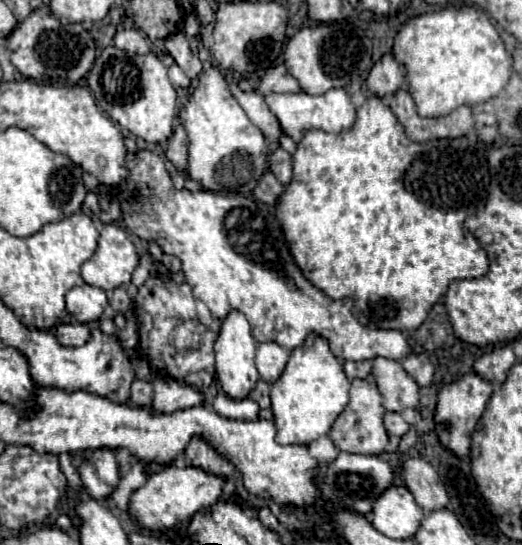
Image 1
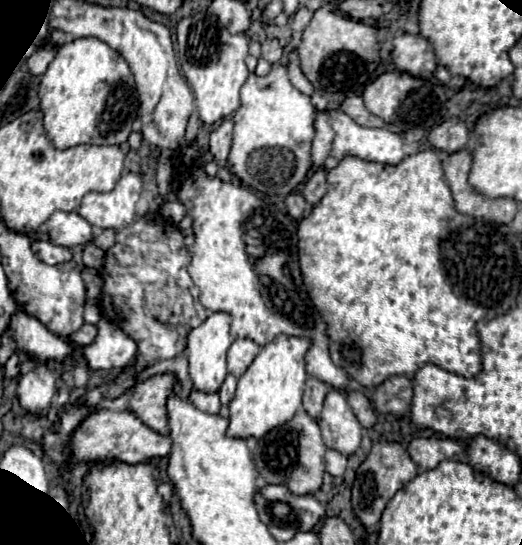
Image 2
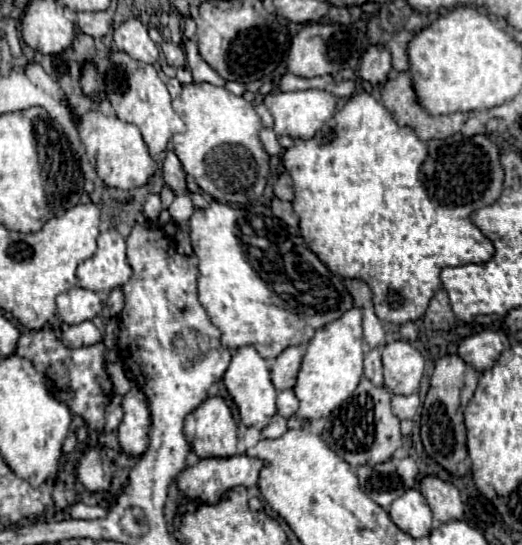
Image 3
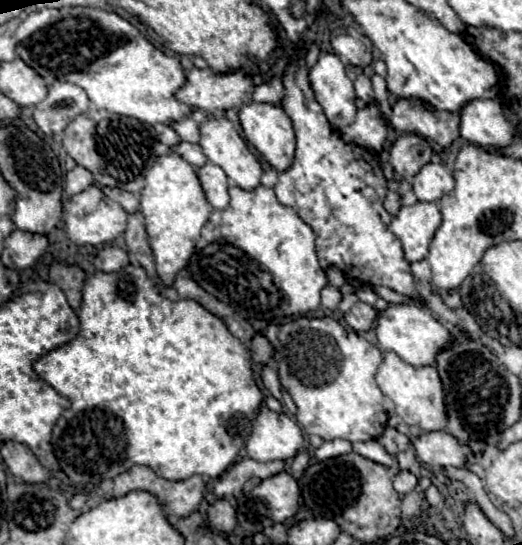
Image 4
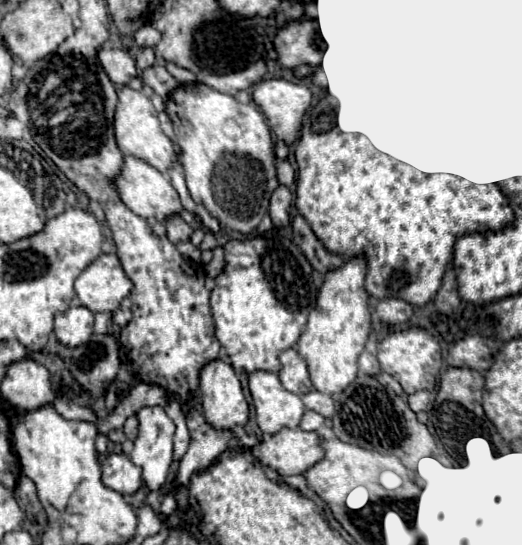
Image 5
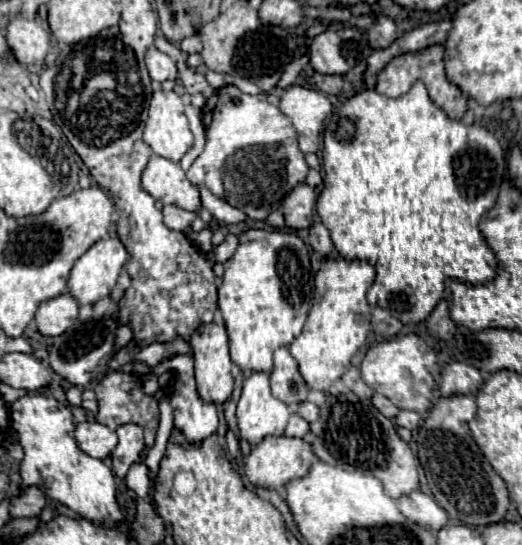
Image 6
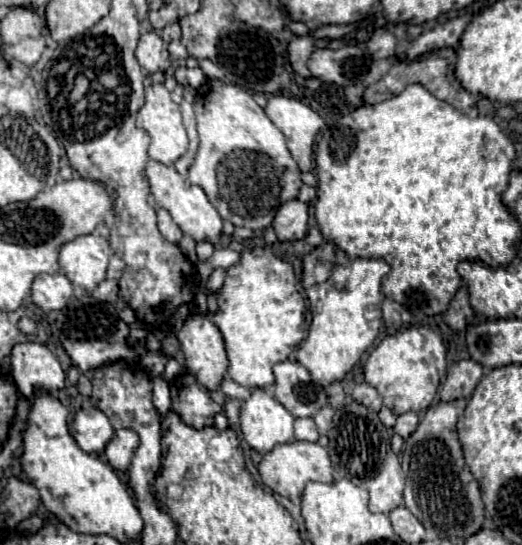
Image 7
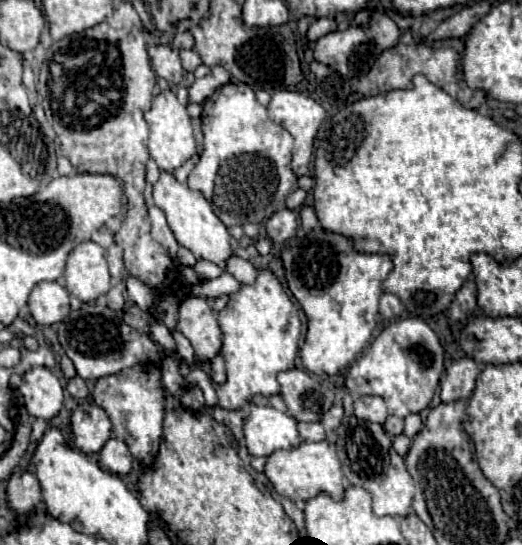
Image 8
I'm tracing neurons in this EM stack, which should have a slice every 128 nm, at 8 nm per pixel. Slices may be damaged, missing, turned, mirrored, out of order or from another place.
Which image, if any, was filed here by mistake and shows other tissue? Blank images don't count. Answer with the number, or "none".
none

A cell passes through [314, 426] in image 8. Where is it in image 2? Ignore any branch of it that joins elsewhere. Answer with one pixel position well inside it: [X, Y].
[209, 404]

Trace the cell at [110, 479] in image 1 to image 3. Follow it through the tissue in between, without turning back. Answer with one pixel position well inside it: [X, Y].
[95, 471]

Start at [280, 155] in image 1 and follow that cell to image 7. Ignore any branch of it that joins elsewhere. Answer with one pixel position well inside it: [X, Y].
[290, 224]

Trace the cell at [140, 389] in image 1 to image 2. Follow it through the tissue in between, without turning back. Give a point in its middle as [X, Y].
[85, 336]

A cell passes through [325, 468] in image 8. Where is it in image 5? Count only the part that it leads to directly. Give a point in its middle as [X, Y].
[292, 451]

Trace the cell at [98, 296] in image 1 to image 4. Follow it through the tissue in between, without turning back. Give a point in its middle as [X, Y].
[433, 180]

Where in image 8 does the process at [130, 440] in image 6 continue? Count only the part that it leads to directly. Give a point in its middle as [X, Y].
[114, 456]

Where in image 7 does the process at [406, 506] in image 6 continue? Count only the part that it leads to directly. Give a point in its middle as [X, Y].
[408, 528]

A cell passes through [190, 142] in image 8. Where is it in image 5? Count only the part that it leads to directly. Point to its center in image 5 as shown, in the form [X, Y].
[140, 135]

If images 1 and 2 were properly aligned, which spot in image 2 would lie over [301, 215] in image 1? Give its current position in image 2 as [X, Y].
[313, 226]

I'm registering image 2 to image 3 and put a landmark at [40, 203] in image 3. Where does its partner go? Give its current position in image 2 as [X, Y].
[87, 121]

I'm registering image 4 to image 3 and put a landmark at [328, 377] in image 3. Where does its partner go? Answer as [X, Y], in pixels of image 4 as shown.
[173, 187]

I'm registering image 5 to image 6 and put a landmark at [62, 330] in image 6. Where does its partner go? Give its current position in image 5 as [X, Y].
[77, 341]

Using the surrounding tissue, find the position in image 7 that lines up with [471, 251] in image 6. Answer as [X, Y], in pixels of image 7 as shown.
[482, 233]

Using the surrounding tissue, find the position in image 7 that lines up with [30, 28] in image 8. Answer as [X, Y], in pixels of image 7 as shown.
[33, 36]

